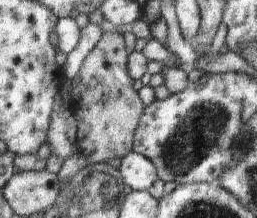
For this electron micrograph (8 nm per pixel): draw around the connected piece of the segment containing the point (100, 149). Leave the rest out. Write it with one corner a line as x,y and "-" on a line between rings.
105,32
99,45
89,54
81,73
74,79
76,116
79,118
81,155
90,164
111,163
111,159
124,159
134,151
136,131
147,109
135,89
135,80
129,73
130,51
126,34

